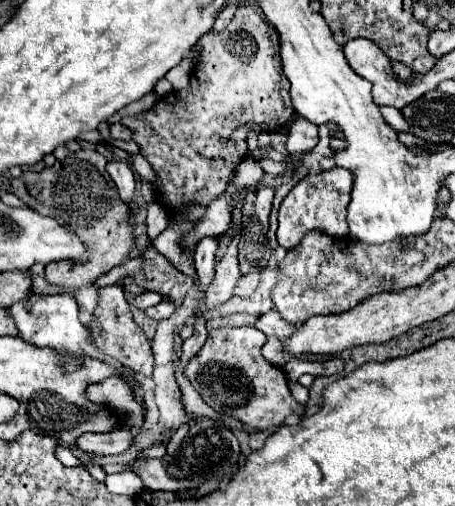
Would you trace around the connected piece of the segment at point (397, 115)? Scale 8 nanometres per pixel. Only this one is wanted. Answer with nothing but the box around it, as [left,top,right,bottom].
[381,107,409,131]

